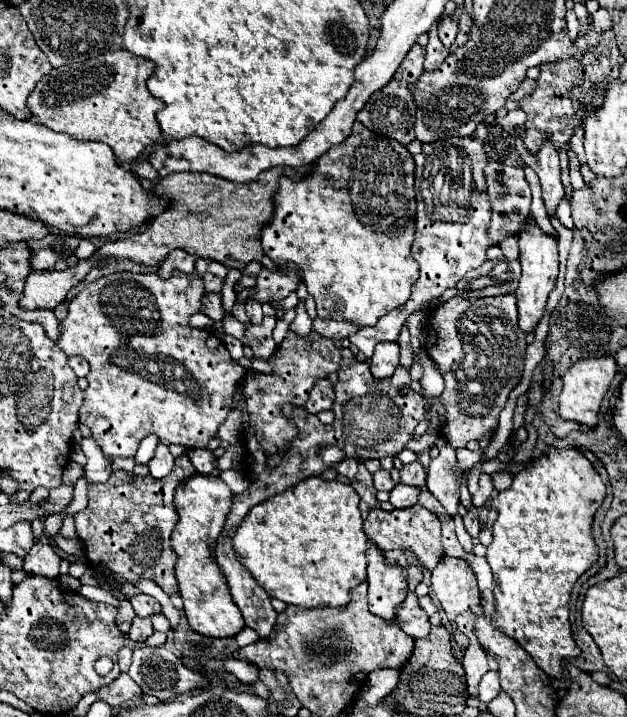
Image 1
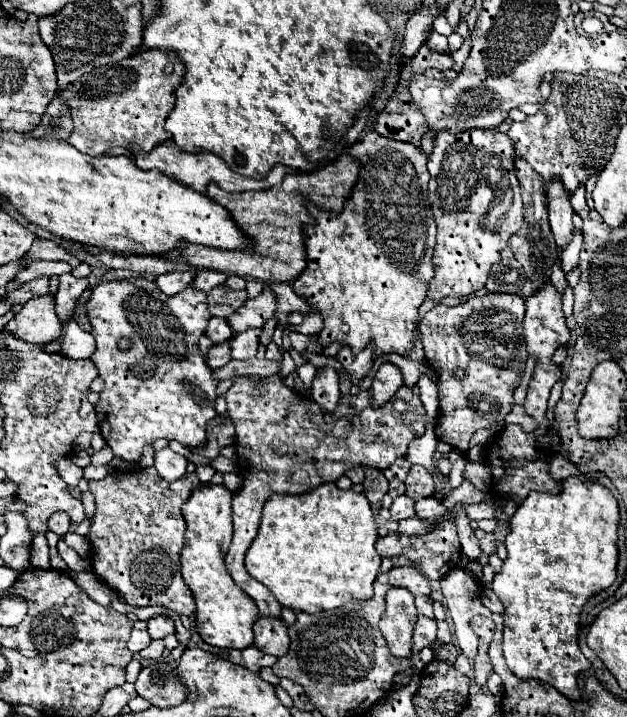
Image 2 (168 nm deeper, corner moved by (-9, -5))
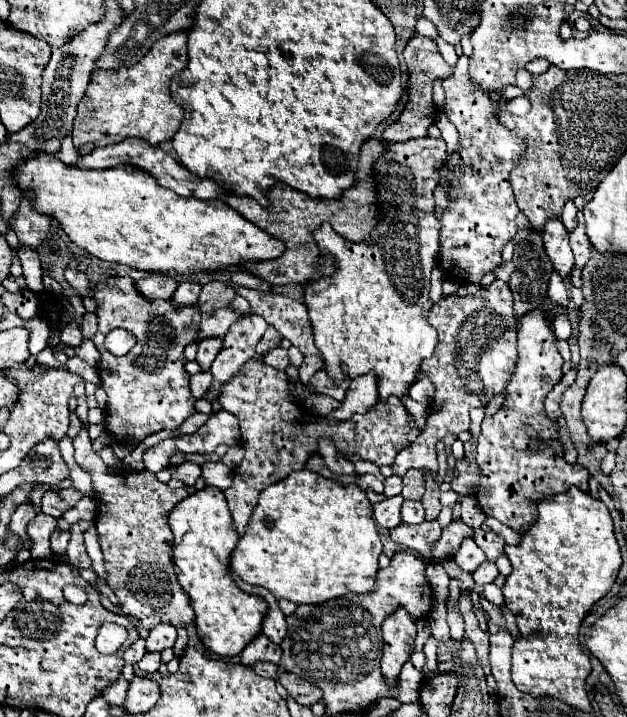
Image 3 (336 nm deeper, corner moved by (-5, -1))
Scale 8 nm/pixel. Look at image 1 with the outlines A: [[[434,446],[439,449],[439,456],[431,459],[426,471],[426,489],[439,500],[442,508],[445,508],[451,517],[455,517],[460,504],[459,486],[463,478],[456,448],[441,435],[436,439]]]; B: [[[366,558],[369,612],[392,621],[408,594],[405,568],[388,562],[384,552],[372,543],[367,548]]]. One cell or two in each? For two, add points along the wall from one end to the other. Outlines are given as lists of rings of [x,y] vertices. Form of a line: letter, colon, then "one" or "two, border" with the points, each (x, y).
A: one
B: one

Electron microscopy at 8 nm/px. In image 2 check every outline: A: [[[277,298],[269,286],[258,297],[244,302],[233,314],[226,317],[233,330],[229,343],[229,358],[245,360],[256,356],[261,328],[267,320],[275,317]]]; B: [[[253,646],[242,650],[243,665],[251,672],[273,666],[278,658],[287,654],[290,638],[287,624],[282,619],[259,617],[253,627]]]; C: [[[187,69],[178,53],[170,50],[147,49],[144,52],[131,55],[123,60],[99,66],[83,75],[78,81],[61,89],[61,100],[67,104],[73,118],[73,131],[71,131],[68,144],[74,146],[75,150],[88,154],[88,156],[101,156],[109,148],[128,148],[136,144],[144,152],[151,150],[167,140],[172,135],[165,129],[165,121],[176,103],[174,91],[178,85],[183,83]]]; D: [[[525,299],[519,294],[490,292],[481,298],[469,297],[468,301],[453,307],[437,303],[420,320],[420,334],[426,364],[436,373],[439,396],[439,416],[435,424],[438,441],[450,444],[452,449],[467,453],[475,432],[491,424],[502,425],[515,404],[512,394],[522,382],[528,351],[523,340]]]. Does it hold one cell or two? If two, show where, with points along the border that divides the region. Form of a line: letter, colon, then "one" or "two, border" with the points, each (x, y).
A: two, border (260, 329), (250, 328), (233, 333)
B: two, border (253, 645), (265, 653), (277, 658)
C: one
D: one

